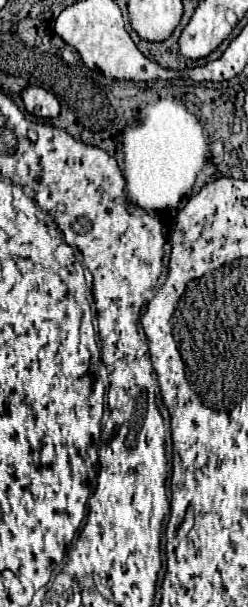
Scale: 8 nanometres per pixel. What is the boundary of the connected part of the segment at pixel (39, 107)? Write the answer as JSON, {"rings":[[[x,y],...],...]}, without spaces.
{"rings":[[[26,87],[22,91],[22,101],[26,111],[38,119],[54,119],[60,115],[58,99],[42,87]]]}

